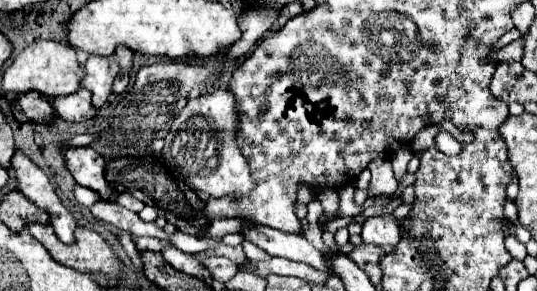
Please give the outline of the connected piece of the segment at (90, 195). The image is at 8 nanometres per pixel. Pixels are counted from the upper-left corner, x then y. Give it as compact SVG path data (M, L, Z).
M76 185L76 187L74 187L72 195L74 195L74 199L76 199L76 201L78 201L80 205L84 205L84 207L90 207L92 203L100 201L98 193L94 193L92 189L86 189L86 187L80 187L80 185Z

